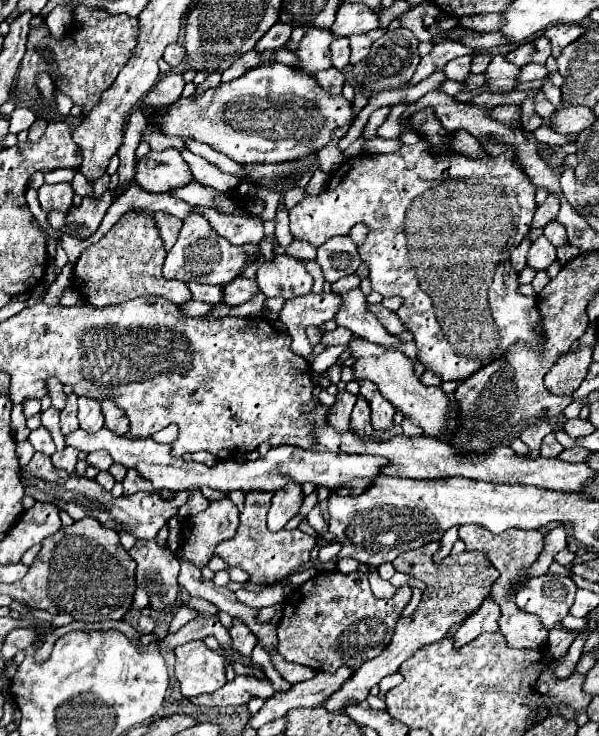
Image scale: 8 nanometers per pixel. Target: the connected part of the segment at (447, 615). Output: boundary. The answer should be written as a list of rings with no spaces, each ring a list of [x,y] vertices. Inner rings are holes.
[[[427,543],[419,549],[401,553],[393,561],[397,571],[409,573],[427,585],[427,597],[419,603],[419,607],[415,609],[413,615],[399,619],[393,641],[385,647],[385,651],[379,657],[375,657],[373,661],[367,661],[359,669],[355,669],[355,675],[351,675],[351,679],[347,679],[347,683],[343,683],[343,687],[339,691],[335,691],[335,695],[329,695],[321,703],[321,707],[325,707],[327,711],[343,711],[351,703],[365,701],[369,695],[369,689],[373,685],[377,685],[383,677],[397,673],[401,663],[407,661],[415,651],[419,651],[419,647],[445,639],[447,631],[455,623],[461,623],[465,617],[469,617],[489,597],[489,589],[499,573],[491,567],[487,555],[483,555],[481,551],[477,551],[477,553],[465,551],[461,555],[449,555],[447,559],[443,559],[443,563],[433,563],[431,557],[437,549],[439,549],[439,543]]]

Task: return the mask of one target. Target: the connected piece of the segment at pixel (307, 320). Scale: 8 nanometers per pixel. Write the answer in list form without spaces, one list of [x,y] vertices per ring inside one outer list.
[[[309,293],[303,297],[289,299],[285,303],[279,313],[279,319],[287,325],[289,335],[293,337],[291,349],[297,355],[309,359],[313,345],[309,343],[305,329],[309,325],[323,325],[325,321],[335,319],[335,311],[339,311],[341,303],[343,301],[339,299],[339,293]]]

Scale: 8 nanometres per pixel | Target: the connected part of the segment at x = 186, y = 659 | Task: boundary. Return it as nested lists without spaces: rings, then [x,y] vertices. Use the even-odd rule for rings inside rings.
[[[191,641],[187,645],[175,647],[175,657],[177,657],[175,671],[179,673],[181,693],[185,697],[215,693],[227,682],[225,659],[220,654],[207,649],[203,641]]]

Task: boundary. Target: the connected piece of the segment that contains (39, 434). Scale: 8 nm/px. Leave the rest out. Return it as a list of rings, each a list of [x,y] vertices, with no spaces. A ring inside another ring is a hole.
[[[43,426],[31,431],[28,441],[33,443],[35,451],[43,451],[47,455],[53,455],[56,452],[56,446],[50,432]]]

